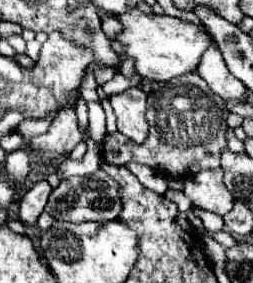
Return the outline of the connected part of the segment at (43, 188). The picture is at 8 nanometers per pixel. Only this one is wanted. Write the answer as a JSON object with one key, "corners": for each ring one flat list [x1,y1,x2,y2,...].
{"corners":[[41,180,35,186,31,186,19,202,19,222,37,224,37,218,43,212,49,194,51,194,51,186,47,184,47,180]]}

